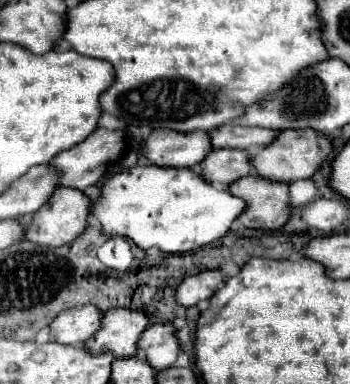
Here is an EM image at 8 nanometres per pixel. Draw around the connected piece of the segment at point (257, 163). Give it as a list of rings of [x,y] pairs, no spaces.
[[[285,130],[279,132],[271,144],[263,146],[257,154],[251,156],[251,172],[261,178],[291,184],[295,180],[311,178],[313,172],[321,166],[321,162],[327,160],[329,152],[331,152],[331,140],[313,130]]]

